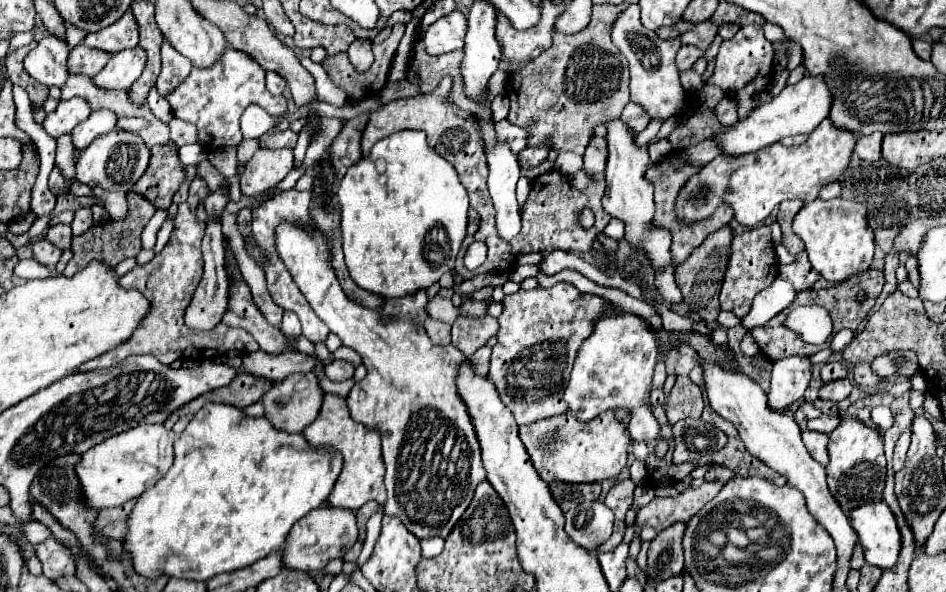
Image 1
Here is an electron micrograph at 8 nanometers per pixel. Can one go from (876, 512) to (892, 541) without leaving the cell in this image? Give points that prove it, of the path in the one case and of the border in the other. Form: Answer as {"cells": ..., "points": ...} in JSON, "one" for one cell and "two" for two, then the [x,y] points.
{"cells":"one","points":[[877,528]]}

